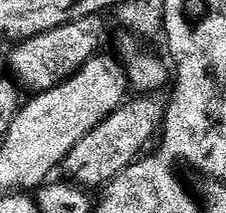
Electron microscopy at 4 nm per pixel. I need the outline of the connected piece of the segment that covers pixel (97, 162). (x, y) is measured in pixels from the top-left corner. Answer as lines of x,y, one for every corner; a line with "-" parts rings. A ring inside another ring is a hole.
135,96
114,110
97,128
93,128
79,141
77,148
69,152
63,161
61,170
67,174
74,185
80,188
102,188
111,182
125,168
138,162
141,155
148,149
147,145
156,137
157,131
163,125
165,113
164,103
158,102
155,96

